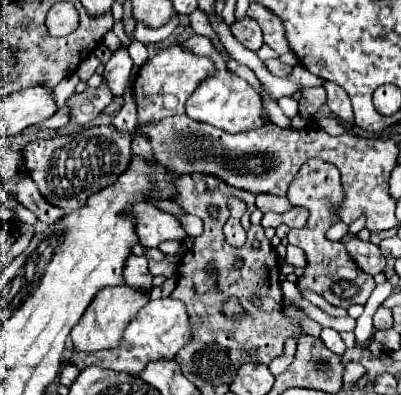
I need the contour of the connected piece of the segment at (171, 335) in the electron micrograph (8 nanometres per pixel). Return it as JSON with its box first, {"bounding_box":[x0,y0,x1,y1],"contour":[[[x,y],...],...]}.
{"bounding_box":[71,297,193,375],"contour":[[[167,297],[167,299],[149,301],[133,317],[129,327],[125,329],[125,335],[121,339],[121,347],[117,351],[101,351],[101,355],[77,355],[77,351],[75,351],[71,361],[79,367],[99,365],[99,367],[107,367],[113,371],[125,371],[129,375],[139,375],[149,361],[161,359],[161,357],[175,357],[175,353],[181,347],[185,347],[191,339],[193,339],[193,333],[191,333],[191,323],[189,323],[185,303],[179,299]]]}

